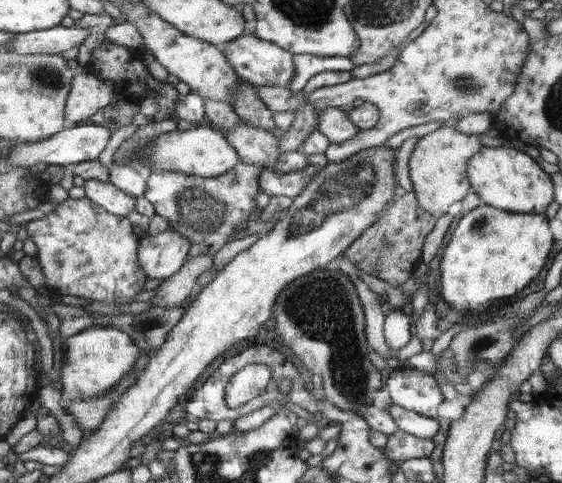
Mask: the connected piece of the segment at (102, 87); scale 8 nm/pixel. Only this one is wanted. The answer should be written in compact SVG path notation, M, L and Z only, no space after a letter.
M79 73L77 81L73 81L73 93L69 93L69 109L64 109L64 119L70 125L77 125L85 122L89 117L98 113L100 109L108 108L113 104L115 93L110 83L102 82L100 78L91 73Z

